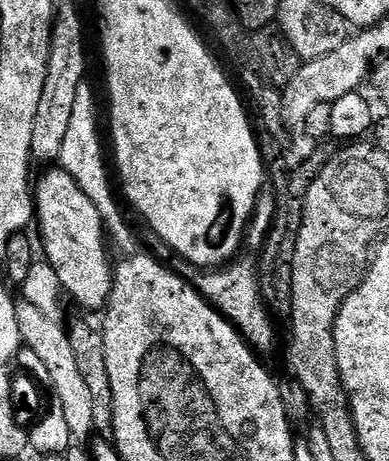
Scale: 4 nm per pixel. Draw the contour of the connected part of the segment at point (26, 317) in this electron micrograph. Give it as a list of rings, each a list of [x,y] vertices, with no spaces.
[[[25,301],[17,302],[16,316],[18,329],[23,346],[34,349],[34,354],[46,365],[52,382],[51,394],[56,394],[58,410],[70,425],[73,440],[80,441],[94,431],[94,401],[90,401],[90,393],[86,390],[86,381],[82,373],[78,373],[78,364],[74,357],[74,348],[70,346],[70,337],[61,322],[51,320],[45,313],[40,312],[34,305]]]

